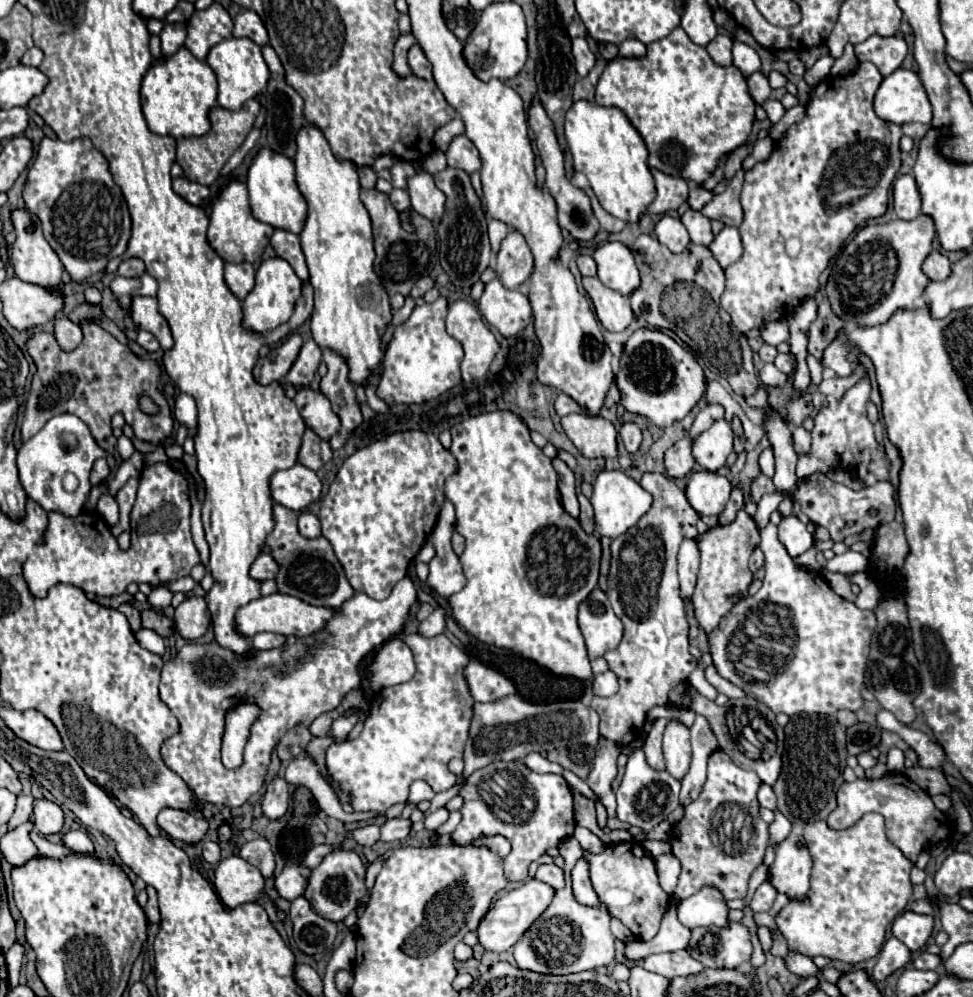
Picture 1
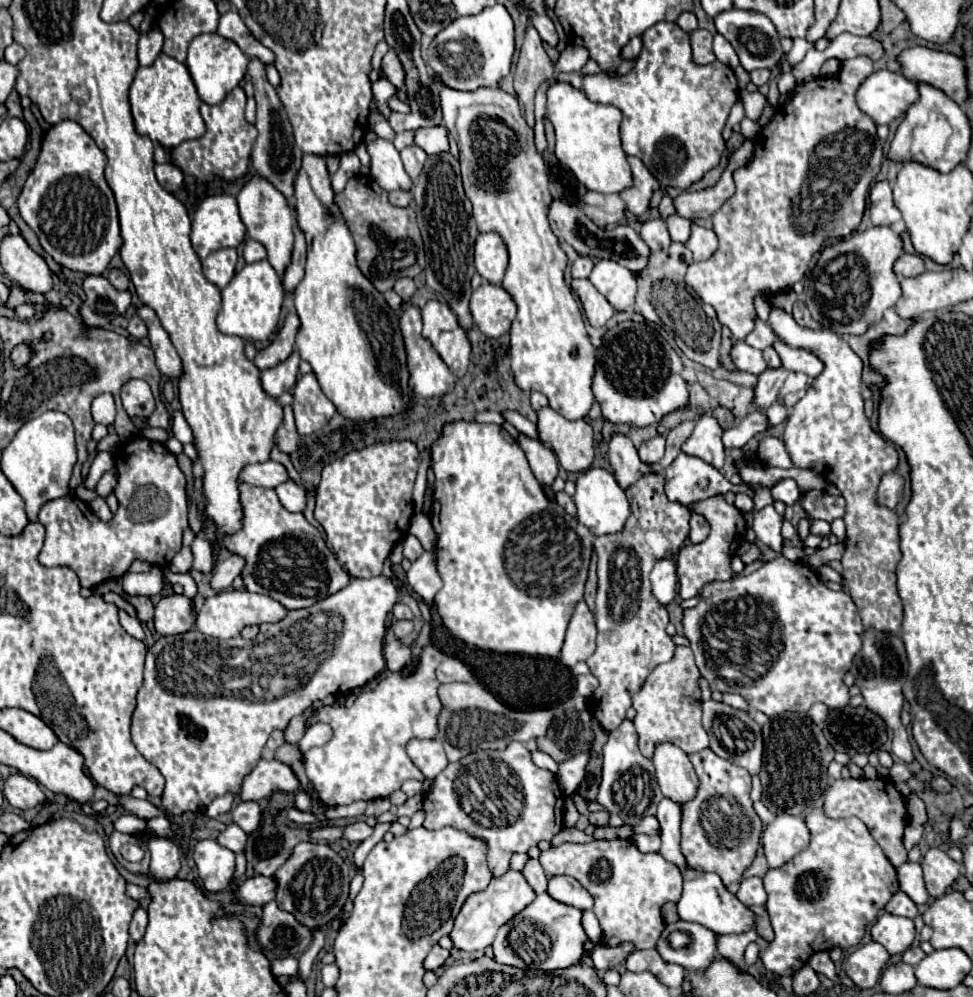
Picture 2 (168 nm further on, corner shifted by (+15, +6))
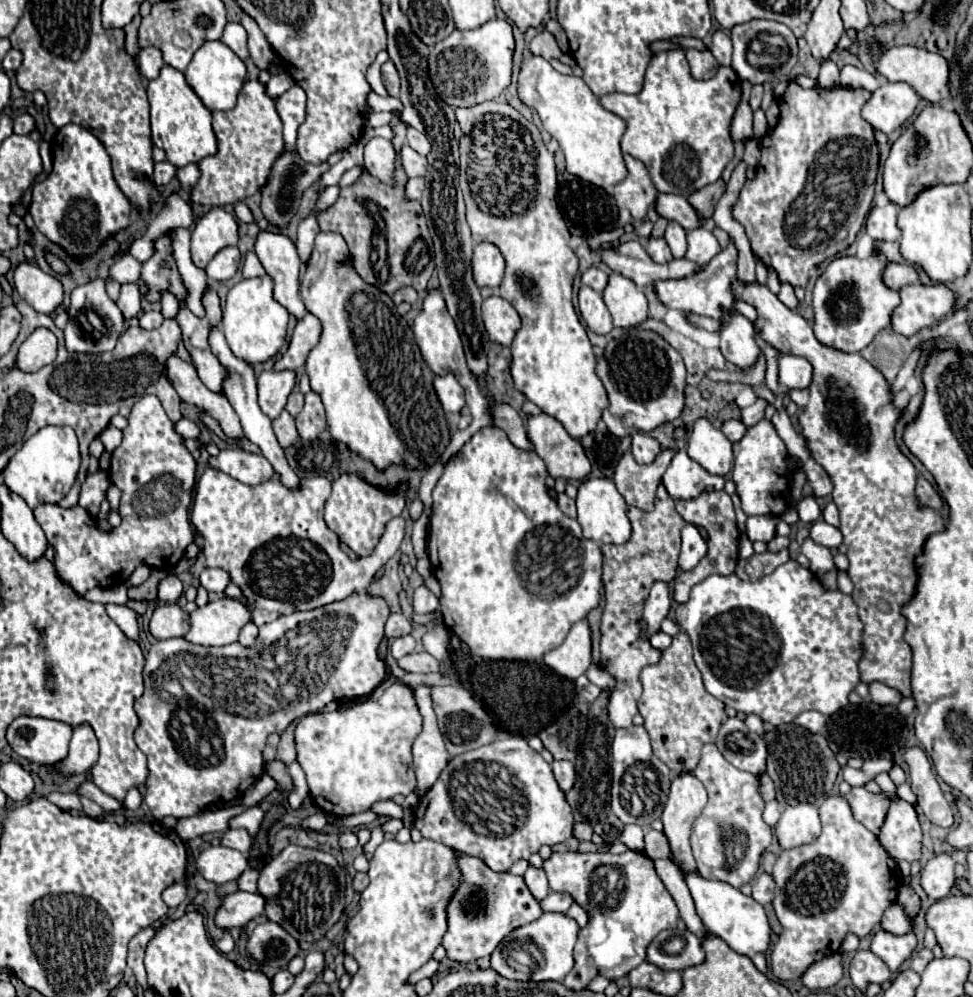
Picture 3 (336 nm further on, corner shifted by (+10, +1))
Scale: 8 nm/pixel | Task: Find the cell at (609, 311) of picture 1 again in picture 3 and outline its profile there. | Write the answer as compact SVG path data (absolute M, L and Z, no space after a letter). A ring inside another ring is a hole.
M581 285L579 289L579 311L591 331L599 335L607 335L613 329L613 319L603 303L601 293L593 291L587 285Z

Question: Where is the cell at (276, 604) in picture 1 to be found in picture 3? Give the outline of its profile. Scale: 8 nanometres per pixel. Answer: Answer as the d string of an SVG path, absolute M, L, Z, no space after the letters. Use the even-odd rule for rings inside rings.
M231 597L209 601L205 607L195 609L189 617L191 629L185 639L205 647L221 647L235 643L239 639L241 627L253 621L249 603Z

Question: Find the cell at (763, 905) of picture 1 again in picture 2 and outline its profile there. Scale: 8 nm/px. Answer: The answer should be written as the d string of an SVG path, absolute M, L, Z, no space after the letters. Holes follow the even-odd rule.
M746 878L746 880L742 880L742 886L740 886L736 896L748 906L764 906L766 904L766 892L764 892L762 878Z

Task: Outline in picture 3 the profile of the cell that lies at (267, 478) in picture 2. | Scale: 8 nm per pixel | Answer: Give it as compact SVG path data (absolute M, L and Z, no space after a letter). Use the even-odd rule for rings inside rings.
M223 449L217 457L209 457L207 465L245 485L259 485L275 475L273 467L269 467L269 461L263 455L253 455L243 449Z

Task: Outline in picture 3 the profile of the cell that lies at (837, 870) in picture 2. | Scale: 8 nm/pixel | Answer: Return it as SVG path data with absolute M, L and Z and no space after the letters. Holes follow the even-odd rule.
M827 797L819 807L819 817L823 823L823 833L809 845L783 851L773 867L773 879L777 885L773 909L783 927L783 933L771 951L771 973L779 981L799 979L811 963L837 953L845 935L853 933L859 939L869 935L873 927L879 925L883 911L895 903L903 881L897 863L881 847L877 837L853 819L851 809L843 797Z

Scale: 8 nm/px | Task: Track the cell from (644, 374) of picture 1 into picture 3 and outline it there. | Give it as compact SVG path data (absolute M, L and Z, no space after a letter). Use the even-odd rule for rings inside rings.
M631 327L619 339L611 339L609 345L605 347L603 363L597 365L597 377L601 379L601 383L609 395L609 407L603 411L603 421L605 421L607 429L617 437L631 435L633 431L649 433L649 431L657 429L659 425L677 419L683 413L683 407L685 407L685 365L683 365L683 359L655 331Z

